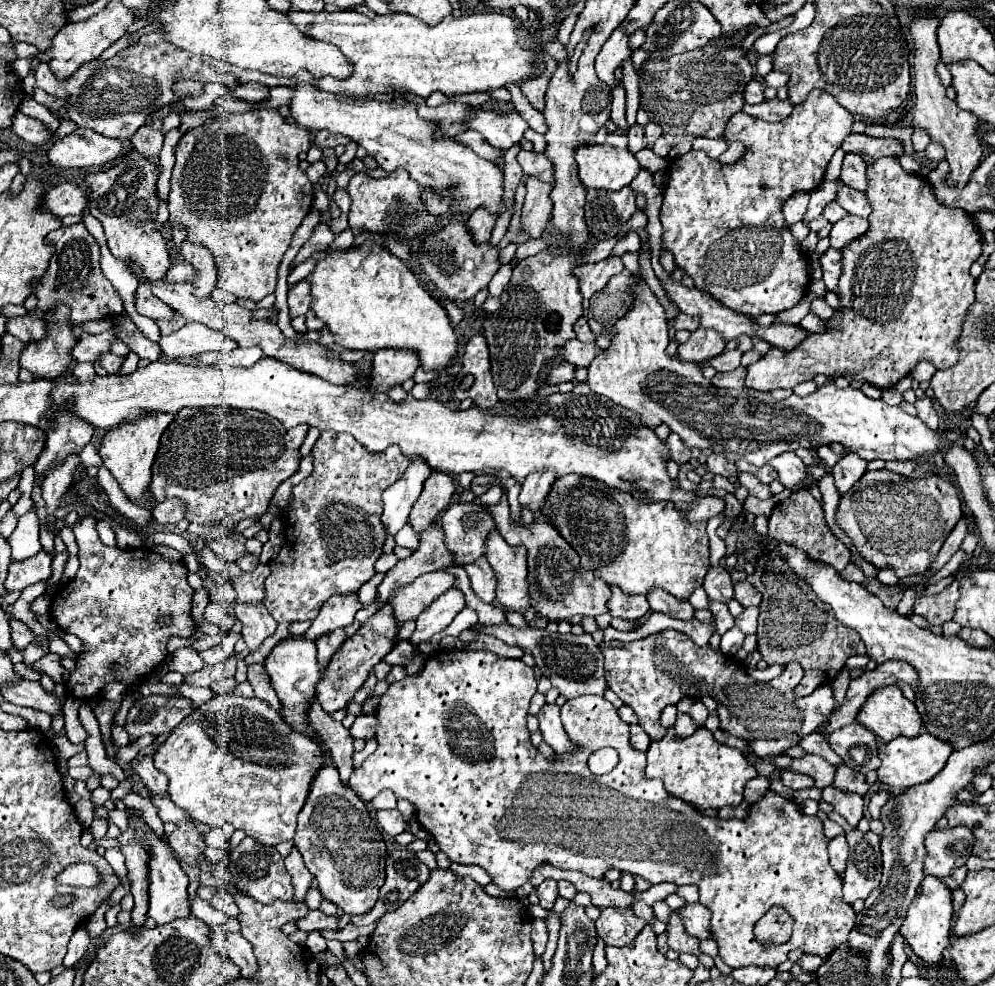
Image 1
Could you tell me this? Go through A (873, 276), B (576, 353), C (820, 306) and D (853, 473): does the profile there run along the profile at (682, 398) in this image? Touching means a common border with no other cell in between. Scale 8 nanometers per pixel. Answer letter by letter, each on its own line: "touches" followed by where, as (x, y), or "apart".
A: touches (756, 390)
B: touches (594, 357)
C: apart
D: touches (857, 456)

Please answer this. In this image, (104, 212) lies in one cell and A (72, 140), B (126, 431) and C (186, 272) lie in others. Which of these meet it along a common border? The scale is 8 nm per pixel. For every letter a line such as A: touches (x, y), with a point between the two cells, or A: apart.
A: touches (115, 160)
B: apart
C: touches (168, 269)

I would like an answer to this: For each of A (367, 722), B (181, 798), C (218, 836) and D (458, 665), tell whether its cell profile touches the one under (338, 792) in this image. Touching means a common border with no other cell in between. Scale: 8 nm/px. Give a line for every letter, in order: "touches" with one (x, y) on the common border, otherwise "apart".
A: apart
B: touches (308, 795)
C: apart
D: touches (356, 793)

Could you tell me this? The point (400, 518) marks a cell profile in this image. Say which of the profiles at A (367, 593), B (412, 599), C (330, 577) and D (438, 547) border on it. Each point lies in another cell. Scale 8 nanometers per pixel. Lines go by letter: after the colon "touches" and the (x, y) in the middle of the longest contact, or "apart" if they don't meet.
A: apart
B: apart
C: touches (382, 495)
D: apart

